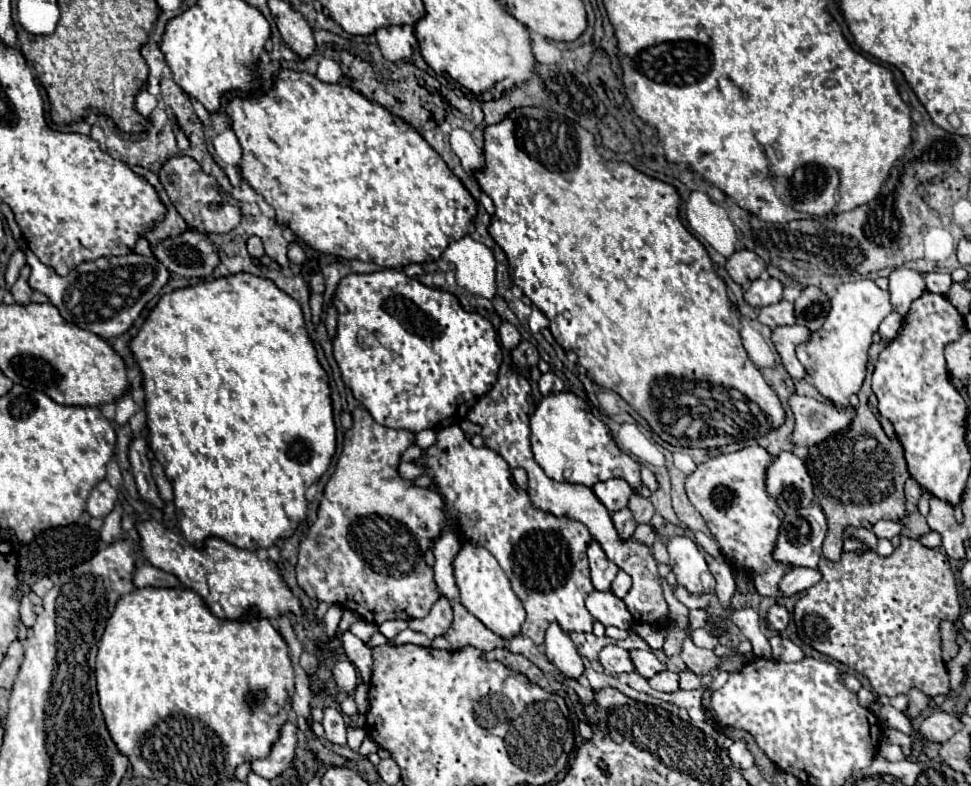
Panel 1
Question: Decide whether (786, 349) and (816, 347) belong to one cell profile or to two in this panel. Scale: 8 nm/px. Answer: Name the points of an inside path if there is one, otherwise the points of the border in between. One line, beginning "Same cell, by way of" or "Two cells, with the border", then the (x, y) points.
Two cells, with the border (807, 378), (805, 367), (801, 364), (801, 362), (799, 362), (799, 359), (797, 358), (796, 349), (801, 344), (808, 342), (810, 340), (812, 333)

